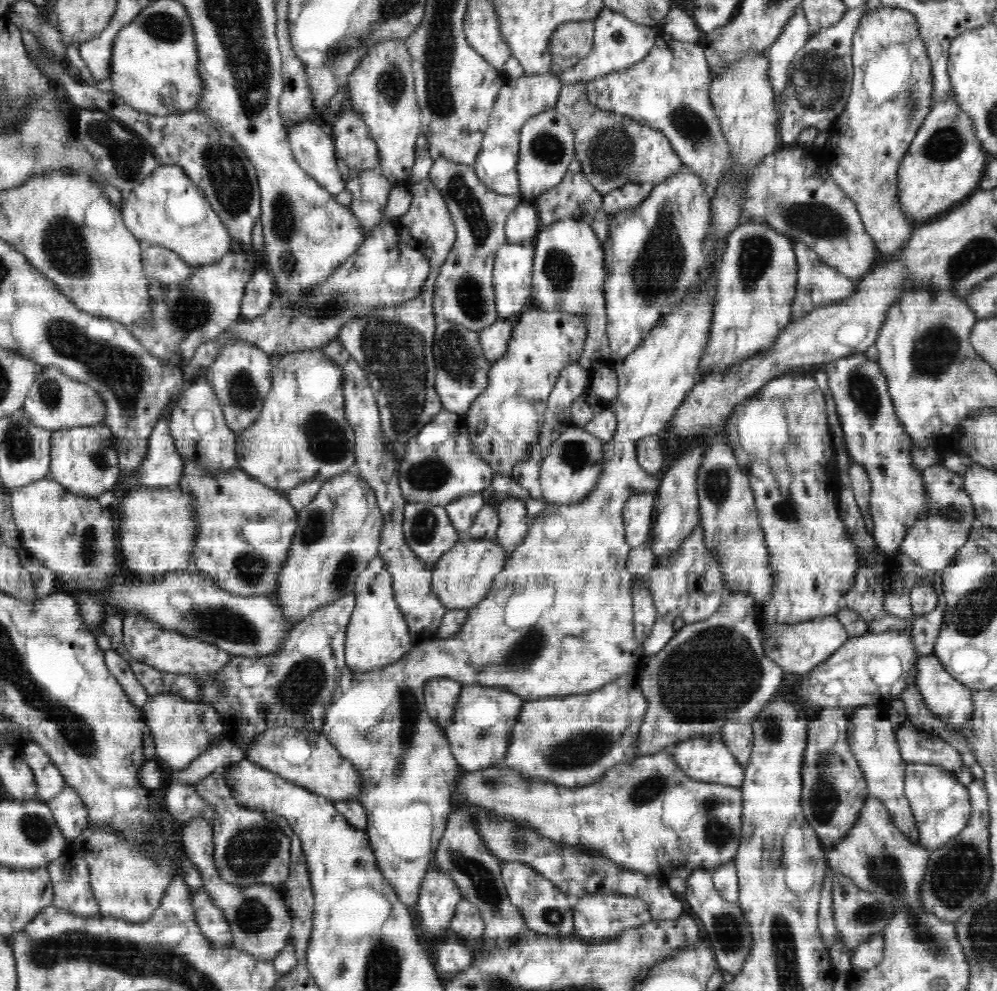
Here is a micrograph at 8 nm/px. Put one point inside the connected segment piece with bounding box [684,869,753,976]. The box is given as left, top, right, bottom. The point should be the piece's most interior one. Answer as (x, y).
(728, 931)

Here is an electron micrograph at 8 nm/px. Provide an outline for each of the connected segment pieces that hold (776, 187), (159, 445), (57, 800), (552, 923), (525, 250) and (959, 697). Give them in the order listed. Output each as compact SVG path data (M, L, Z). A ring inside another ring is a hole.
M800 143L786 145L783 150L774 152L762 159L749 172L749 179L743 190L743 203L741 208L741 222L757 220L765 222L776 232L782 233L793 240L805 242L816 251L824 264L834 267L842 275L856 282L872 271L879 262L879 254L875 242L865 231L858 209L854 201L836 184L830 174L816 166L812 158L806 156Z
M166 416L158 420L157 426L154 428L152 435L148 438L148 452L146 452L146 458L142 462L142 466L136 470L132 482L128 482L128 486L134 486L137 484L137 489L169 487L170 485L176 485L180 476L184 472L184 459L182 455L176 451L174 439L170 433L168 418Z
M64 785L63 789L46 802L56 819L56 825L71 844L84 832L83 828L88 823L88 809L82 801L82 797L74 791L70 785Z
M501 862L501 876L507 896L514 907L518 908L528 925L529 930L537 936L558 937L573 933L573 908L570 907L568 896L563 894L551 880L521 862Z
M524 241L522 243L504 243L497 250L494 262L493 281L494 295L496 295L495 307L498 318L507 319L518 316L529 307L534 306L532 298L532 276L533 260L535 255L535 245L533 241Z
M934 654L918 658L914 684L920 689L920 694L924 697L924 703L930 712L951 724L957 732L961 731L963 724L968 722L973 713L973 690L954 679Z

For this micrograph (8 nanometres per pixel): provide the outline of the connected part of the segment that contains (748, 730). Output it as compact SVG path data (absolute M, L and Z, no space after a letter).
M729 720L723 726L719 739L726 743L726 746L734 753L740 765L745 768L753 749L752 725Z

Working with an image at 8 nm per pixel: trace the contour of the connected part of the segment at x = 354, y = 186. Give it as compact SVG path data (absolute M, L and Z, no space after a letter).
M366 169L359 173L350 172L349 179L345 184L351 192L351 205L350 211L360 221L360 227L366 231L368 236L376 227L383 225L388 220L383 220L383 210L388 202L388 195L393 187L387 178L381 172L381 169Z

